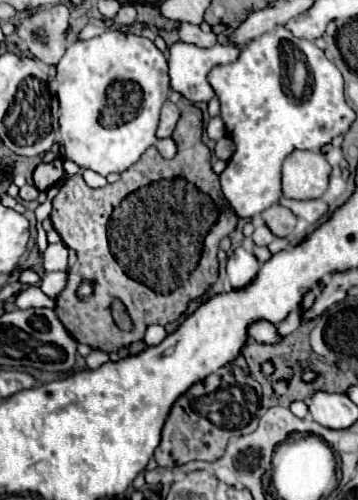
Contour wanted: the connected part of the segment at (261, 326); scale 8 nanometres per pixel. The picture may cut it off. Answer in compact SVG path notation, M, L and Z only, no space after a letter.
M263 319L251 323L249 329L247 329L247 335L249 335L249 339L253 339L257 343L263 343L263 345L277 345L277 343L283 341L283 337L277 331L277 325L273 325L269 321L263 321Z

